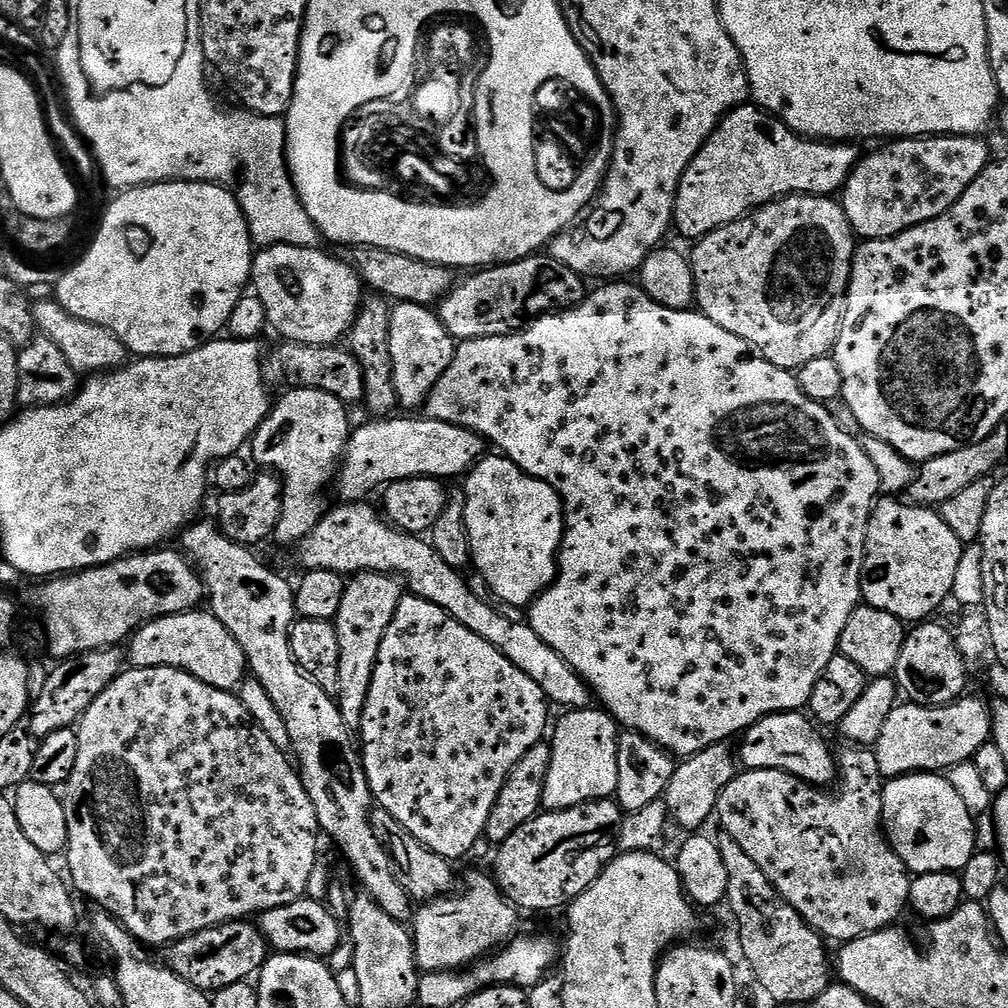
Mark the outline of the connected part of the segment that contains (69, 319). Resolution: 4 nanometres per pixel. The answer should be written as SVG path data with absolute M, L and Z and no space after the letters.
M56 299L33 303L32 312L37 329L43 336L50 338L58 350L62 350L62 354L66 354L66 362L70 362L72 369L81 377L123 368L129 359L127 346L113 332L94 322L82 322L82 318L70 314L70 310L66 310Z

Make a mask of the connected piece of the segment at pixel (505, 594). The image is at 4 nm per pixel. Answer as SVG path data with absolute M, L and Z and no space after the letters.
M488 454L481 458L463 481L462 499L472 547L472 564L484 575L485 582L492 587L501 605L527 609L541 592L552 587L556 579L560 543L564 537L564 503L554 486L526 474L507 456L492 455L496 456Z

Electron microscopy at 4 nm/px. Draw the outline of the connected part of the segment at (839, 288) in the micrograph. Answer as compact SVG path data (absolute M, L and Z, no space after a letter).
M790 195L784 196L781 200L771 200L769 204L763 204L761 208L748 213L741 220L735 220L718 230L708 232L695 241L693 248L696 249L690 252L690 263L696 287L695 307L703 316L710 318L710 322L718 322L718 326L722 326L722 330L730 330L730 334L734 334L752 345L759 355L774 366L799 370L802 366L806 366L806 362L814 362L814 358L822 358L835 349L848 297L848 283L852 277L852 260L856 257L857 247L858 237L852 231L850 222L844 213L844 205L839 199L831 196Z

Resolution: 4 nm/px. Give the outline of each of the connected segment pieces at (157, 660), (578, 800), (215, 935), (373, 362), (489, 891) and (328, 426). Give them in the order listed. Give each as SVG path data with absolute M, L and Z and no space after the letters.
M208 610L183 612L147 621L132 633L126 656L133 668L177 668L230 693L235 693L243 685L248 672L242 646L234 642L234 634L230 634L230 630L226 630L226 626Z
M596 706L568 710L561 716L564 717L557 724L555 721L550 732L552 757L550 770L546 774L543 807L547 811L557 812L591 800L615 797L621 733L615 718L607 710Z
M243 919L231 920L229 924L219 924L198 934L190 934L175 944L167 945L165 952L168 953L162 957L163 963L171 972L178 974L178 978L186 978L190 986L215 994L226 986L242 984L255 977L267 962L270 947L259 927Z
M372 294L360 306L360 313L346 337L348 351L358 358L364 379L363 407L368 407L373 417L388 418L397 411L398 394L394 384L394 362L390 362L390 314L393 305L385 297Z
M484 872L474 873L468 880L468 893L465 896L456 895L449 894L421 903L414 912L416 925L411 925L410 928L416 945L417 961L424 963L425 960L428 966L434 966L437 972L463 970L497 951L501 946L507 944L513 936L517 935L518 932L516 923L519 922L521 913L516 905L509 904L508 900L500 892L495 879L489 873L488 876Z
M293 387L291 390L288 390L288 393L281 398L280 401L273 403L271 405L268 416L260 424L260 429L252 435L250 441L250 449L252 448L251 459L255 461L257 465L261 464L261 469L271 470L275 475L279 476L280 482L282 485L282 491L284 497L282 498L282 514L280 515L280 521L276 527L276 535L274 537L275 543L280 544L289 544L289 546L295 546L300 543L300 541L306 538L306 534L310 534L326 513L326 506L324 506L324 491L329 491L330 485L333 483L334 477L338 471L338 465L341 460L344 458L344 450L348 447L348 437L350 435L350 427L348 428L348 412L349 409L344 405L341 400L334 398L334 394L326 394L322 390L314 390L313 388L298 388Z

